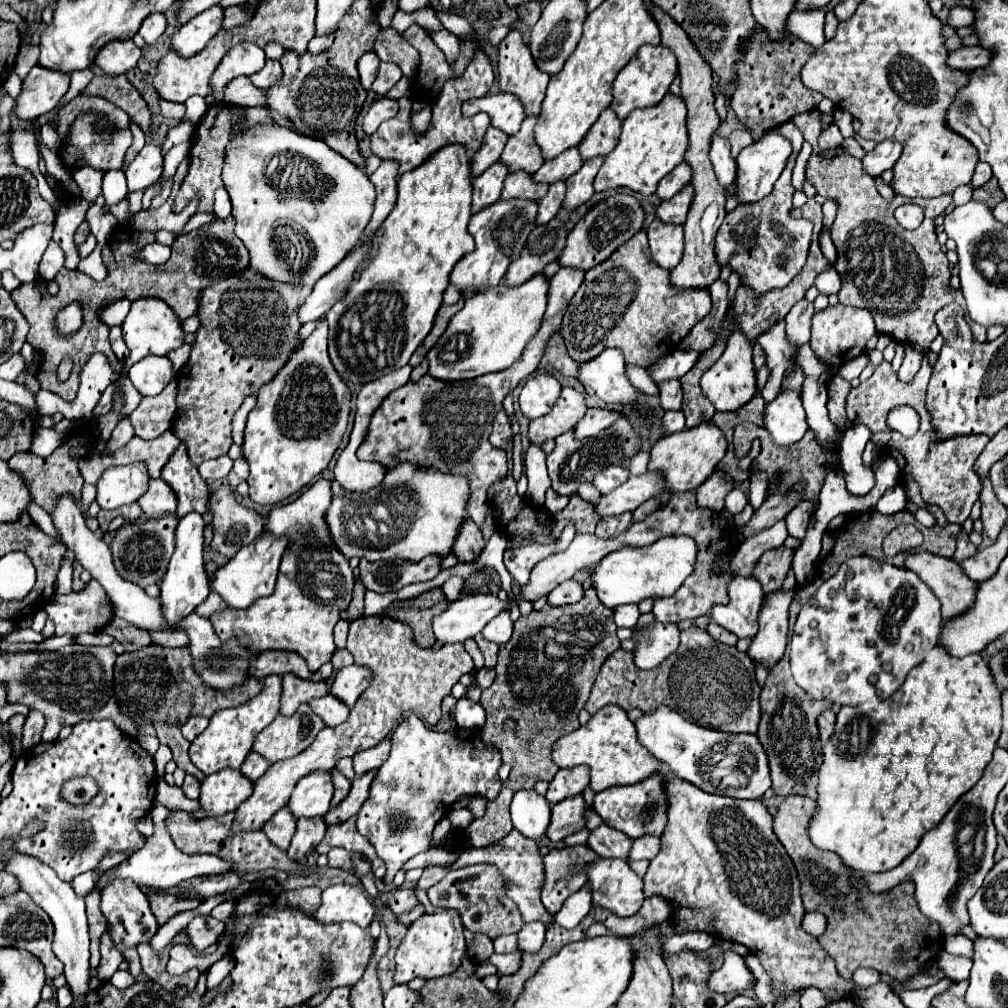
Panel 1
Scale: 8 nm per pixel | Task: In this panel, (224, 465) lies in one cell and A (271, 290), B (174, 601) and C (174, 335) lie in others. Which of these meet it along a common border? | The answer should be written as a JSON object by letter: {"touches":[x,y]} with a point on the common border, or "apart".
{"A":{"touches":[212,458]},"B":"apart","C":"apart"}

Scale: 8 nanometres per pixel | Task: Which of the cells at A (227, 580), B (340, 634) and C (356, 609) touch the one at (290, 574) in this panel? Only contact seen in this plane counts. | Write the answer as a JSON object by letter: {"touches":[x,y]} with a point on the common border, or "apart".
{"A":{"touches":[277,573]},"B":{"touches":[333,634]},"C":{"touches":[351,595]}}

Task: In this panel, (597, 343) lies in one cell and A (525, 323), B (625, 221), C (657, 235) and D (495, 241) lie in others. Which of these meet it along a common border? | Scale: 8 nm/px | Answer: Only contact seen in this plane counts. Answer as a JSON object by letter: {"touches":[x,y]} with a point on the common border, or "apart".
{"A":"apart","B":{"touches":[615,250]},"C":{"touches":[651,255]},"D":"apart"}

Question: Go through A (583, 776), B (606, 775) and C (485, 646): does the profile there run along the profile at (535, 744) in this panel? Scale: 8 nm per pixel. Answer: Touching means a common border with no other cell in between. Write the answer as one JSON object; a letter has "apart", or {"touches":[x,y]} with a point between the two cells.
{"A":{"touches":[553,775]},"B":{"touches":[556,742]},"C":{"touches":[496,657]}}

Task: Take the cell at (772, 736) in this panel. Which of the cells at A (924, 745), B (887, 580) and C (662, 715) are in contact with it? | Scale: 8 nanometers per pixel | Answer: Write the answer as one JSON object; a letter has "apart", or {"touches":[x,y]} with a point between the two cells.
{"A":{"touches":[818,773]},"B":{"touches":[809,693]},"C":{"touches":[767,757]}}

